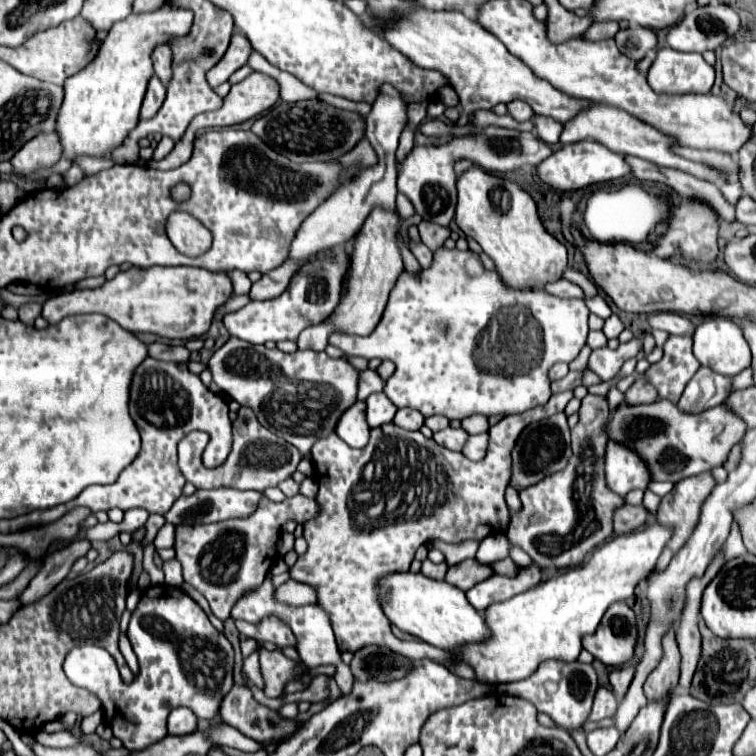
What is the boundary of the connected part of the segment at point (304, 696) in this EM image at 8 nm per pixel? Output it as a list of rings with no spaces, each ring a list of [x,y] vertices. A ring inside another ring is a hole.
[[[313,676],[313,680],[309,682],[309,686],[304,691],[292,694],[284,694],[285,704],[292,702],[307,701],[310,703],[321,702],[323,698],[329,698],[329,690],[327,690],[327,676]]]

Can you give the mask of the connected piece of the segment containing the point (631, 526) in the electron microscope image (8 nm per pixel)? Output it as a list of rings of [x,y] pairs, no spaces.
[[[625,504],[625,506],[617,508],[613,528],[615,528],[615,534],[627,534],[627,532],[641,528],[647,520],[649,520],[649,512],[647,512],[645,506]]]

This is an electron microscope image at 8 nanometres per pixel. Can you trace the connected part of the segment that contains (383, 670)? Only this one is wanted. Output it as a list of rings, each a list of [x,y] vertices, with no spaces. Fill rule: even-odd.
[[[363,646],[353,652],[353,660],[349,664],[357,682],[377,680],[377,682],[393,682],[405,678],[413,670],[415,660],[395,654],[387,646]]]

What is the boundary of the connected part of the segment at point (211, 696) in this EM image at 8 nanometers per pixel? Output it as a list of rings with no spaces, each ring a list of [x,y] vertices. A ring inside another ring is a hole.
[[[169,584],[143,590],[131,616],[127,637],[139,663],[139,674],[131,684],[125,684],[120,675],[116,675],[117,664],[111,654],[91,644],[71,650],[63,664],[67,678],[75,686],[85,688],[99,698],[105,724],[127,750],[143,750],[165,738],[167,716],[173,708],[187,706],[195,710],[197,718],[215,720],[221,700],[233,686],[235,654],[231,642],[213,628],[205,612],[189,594]],[[151,634],[153,642],[157,642],[153,648],[149,648]]]

